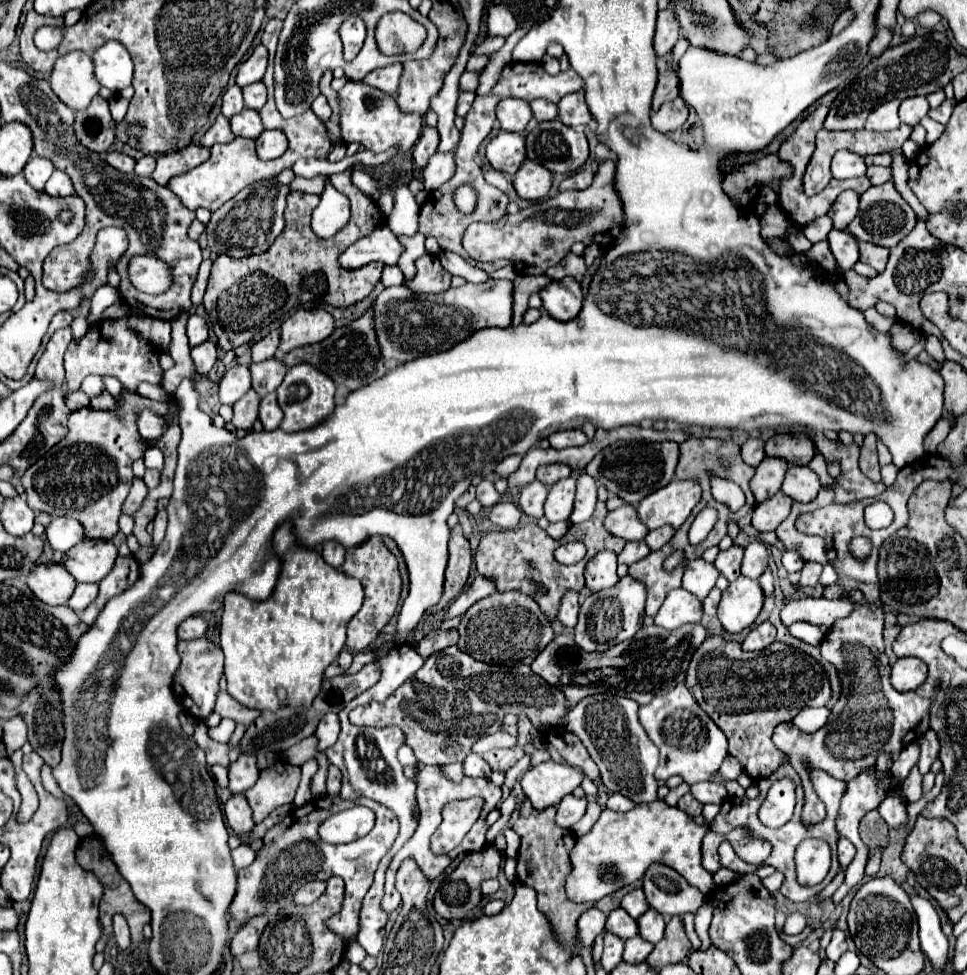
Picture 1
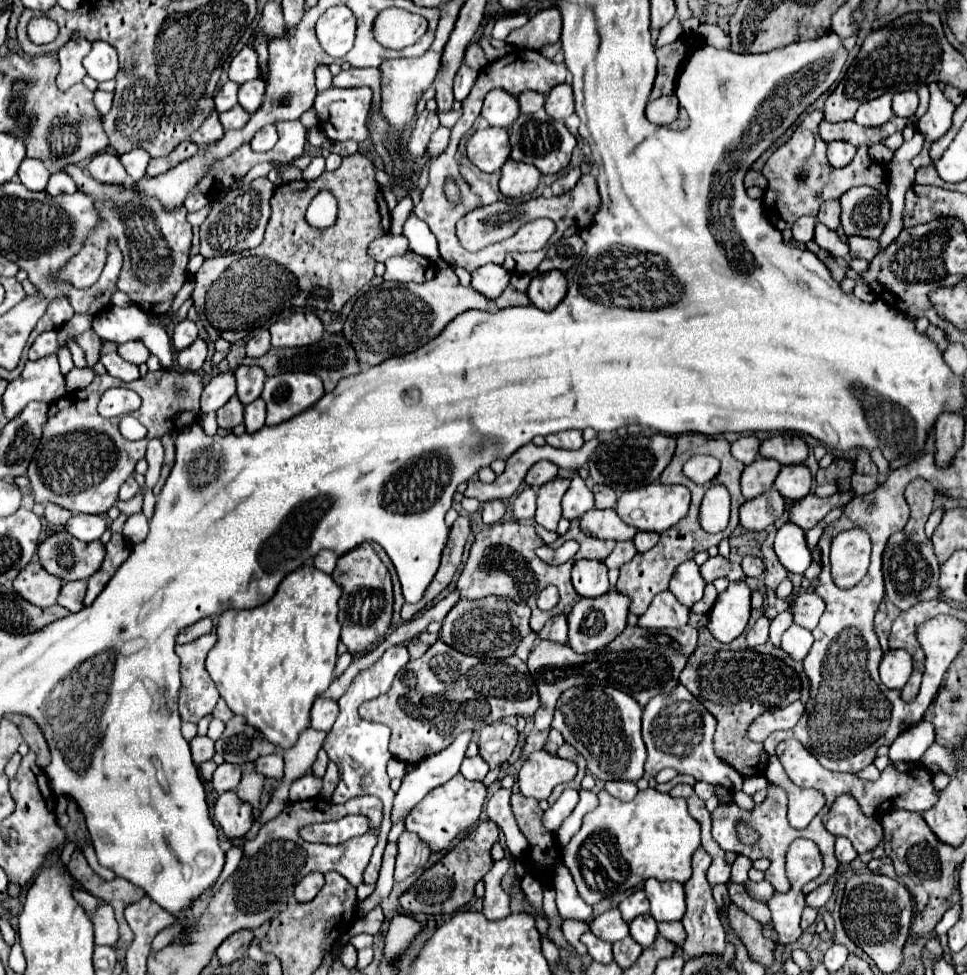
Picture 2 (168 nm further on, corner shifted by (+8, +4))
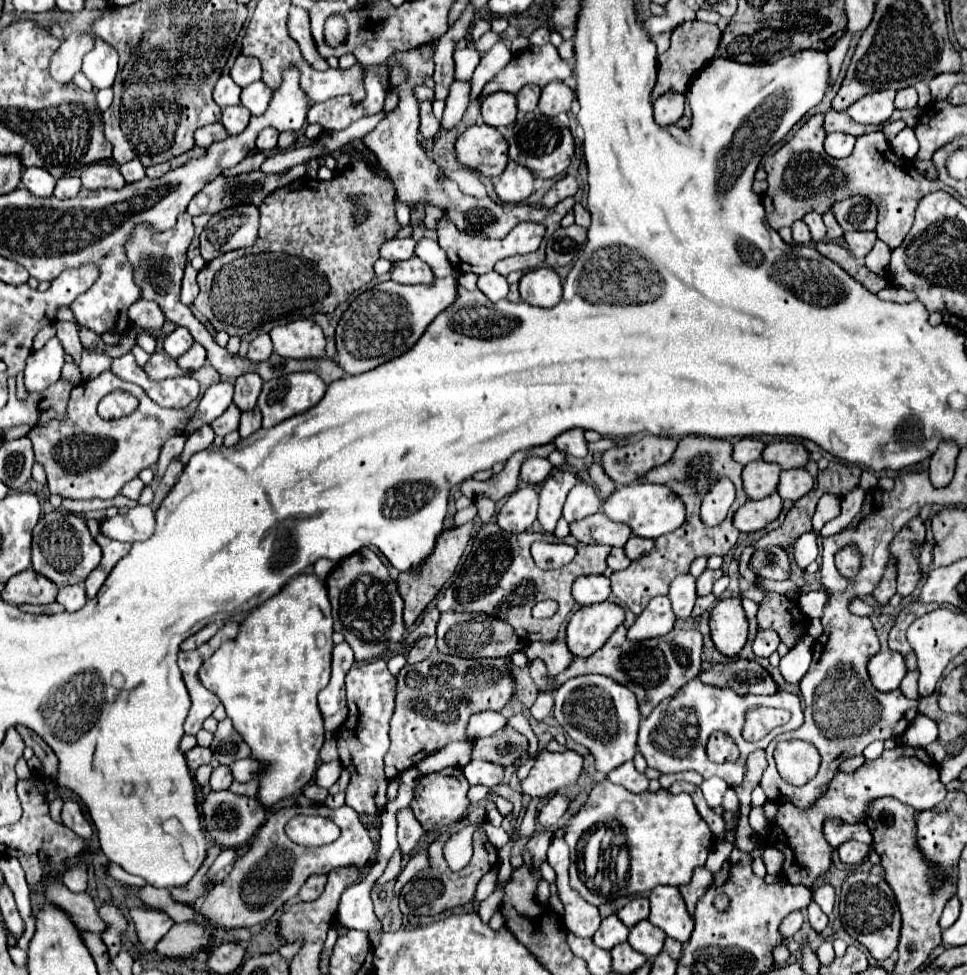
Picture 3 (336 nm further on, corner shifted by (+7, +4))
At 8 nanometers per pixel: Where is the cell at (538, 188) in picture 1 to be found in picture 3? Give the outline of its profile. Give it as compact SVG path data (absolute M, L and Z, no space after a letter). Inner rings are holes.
M509 161L507 169L495 183L495 191L503 203L517 205L535 191L533 183L535 183L535 177L529 169L525 169L523 165L517 165L515 161Z

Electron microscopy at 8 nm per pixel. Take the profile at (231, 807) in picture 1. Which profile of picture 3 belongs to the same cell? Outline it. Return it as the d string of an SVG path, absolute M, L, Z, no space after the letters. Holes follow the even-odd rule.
M229 789L207 793L201 803L201 815L203 815L203 827L207 837L227 849L245 845L257 833L257 829L265 823L265 809L257 803L257 799L235 795Z

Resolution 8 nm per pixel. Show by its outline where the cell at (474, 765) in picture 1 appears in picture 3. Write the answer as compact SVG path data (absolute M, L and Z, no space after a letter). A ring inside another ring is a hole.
M469 761L463 767L465 779L469 781L469 785L485 785L485 787L495 787L503 781L505 777L505 767L501 765L493 765L487 761Z

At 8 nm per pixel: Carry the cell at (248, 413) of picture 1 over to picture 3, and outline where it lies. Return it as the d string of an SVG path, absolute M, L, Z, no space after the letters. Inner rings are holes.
M229 405L227 411L211 423L211 429L215 431L215 435L225 437L227 433L231 433L239 427L239 417L241 417L241 411L235 405Z

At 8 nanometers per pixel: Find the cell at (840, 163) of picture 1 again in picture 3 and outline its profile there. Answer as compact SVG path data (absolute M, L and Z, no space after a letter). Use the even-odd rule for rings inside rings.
M829 133L825 137L825 151L835 157L835 159L843 159L853 151L853 143L855 137L847 135L847 133Z

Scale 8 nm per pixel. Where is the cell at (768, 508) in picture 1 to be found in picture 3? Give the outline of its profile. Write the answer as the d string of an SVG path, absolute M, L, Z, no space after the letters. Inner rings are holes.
M773 493L759 501L749 499L743 507L737 509L737 513L733 515L733 523L743 533L761 531L779 517L781 507L783 507L783 501L781 501L779 493Z

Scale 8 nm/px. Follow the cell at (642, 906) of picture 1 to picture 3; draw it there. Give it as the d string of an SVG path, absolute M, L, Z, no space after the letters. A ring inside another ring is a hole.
M637 897L637 899L629 901L623 909L617 911L617 917L619 917L627 927L637 925L639 921L643 921L643 919L649 917L649 899L647 899L647 897Z

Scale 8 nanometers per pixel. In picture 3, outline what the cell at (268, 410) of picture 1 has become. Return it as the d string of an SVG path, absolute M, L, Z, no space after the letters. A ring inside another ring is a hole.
M255 407L251 411L245 411L241 413L241 425L239 425L239 435L241 439L249 437L251 433L259 431L261 429L261 411Z

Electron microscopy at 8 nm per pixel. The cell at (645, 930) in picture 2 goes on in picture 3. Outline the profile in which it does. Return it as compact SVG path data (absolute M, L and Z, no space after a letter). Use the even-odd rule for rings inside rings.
M647 919L637 923L635 927L631 927L631 933L629 933L629 939L627 939L627 943L635 951L643 953L645 957L659 955L661 949L663 949L663 941L665 941L665 933L661 933L661 929L651 925Z

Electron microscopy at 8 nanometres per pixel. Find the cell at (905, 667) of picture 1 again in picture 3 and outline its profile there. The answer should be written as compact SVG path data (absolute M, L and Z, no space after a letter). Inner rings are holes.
M879 651L873 655L867 663L867 671L871 677L871 683L877 691L893 691L901 685L907 667L905 659L897 651Z

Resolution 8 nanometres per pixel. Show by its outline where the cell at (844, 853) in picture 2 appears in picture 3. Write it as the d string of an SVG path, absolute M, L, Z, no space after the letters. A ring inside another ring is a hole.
M847 841L837 849L839 859L847 865L861 863L869 851L871 851L871 845L865 845L865 843L859 843L859 841Z

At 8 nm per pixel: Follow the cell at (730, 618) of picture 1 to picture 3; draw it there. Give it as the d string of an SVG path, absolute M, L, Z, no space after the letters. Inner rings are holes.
M741 599L719 601L711 613L711 639L725 657L735 657L747 643L747 617Z

